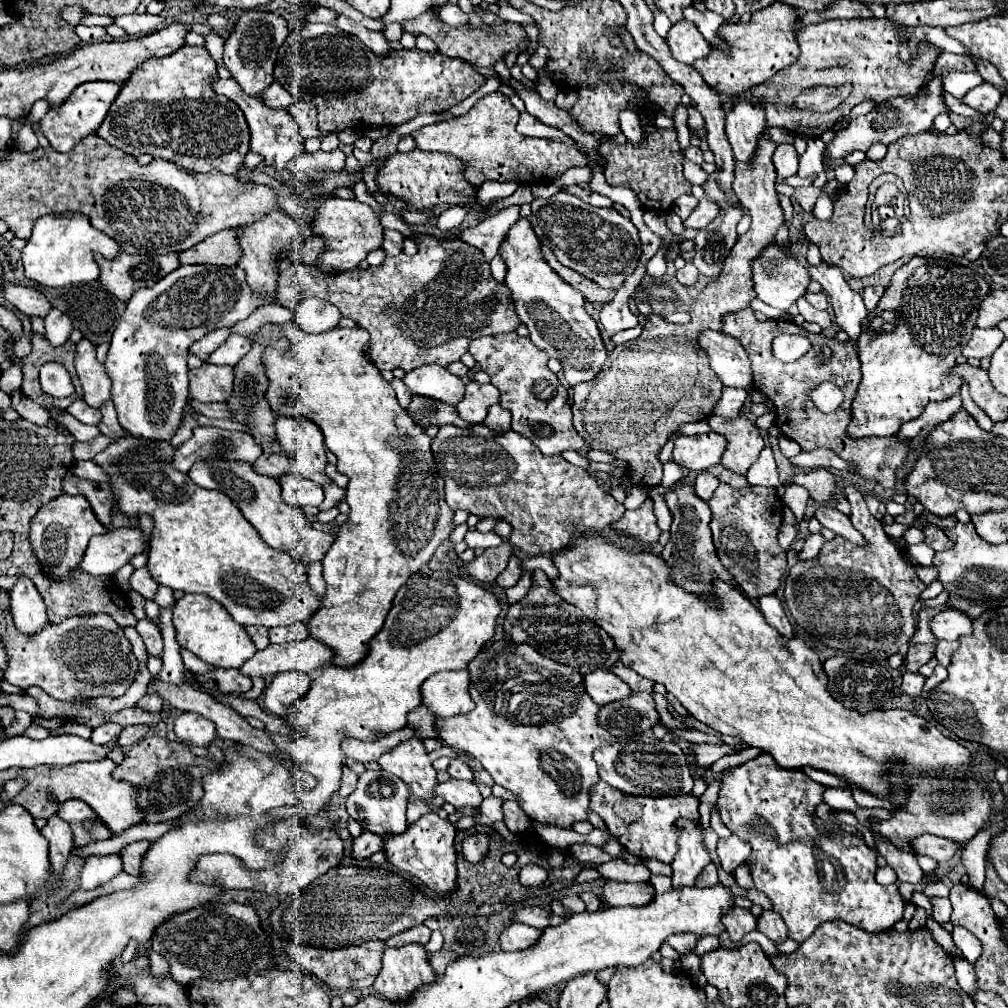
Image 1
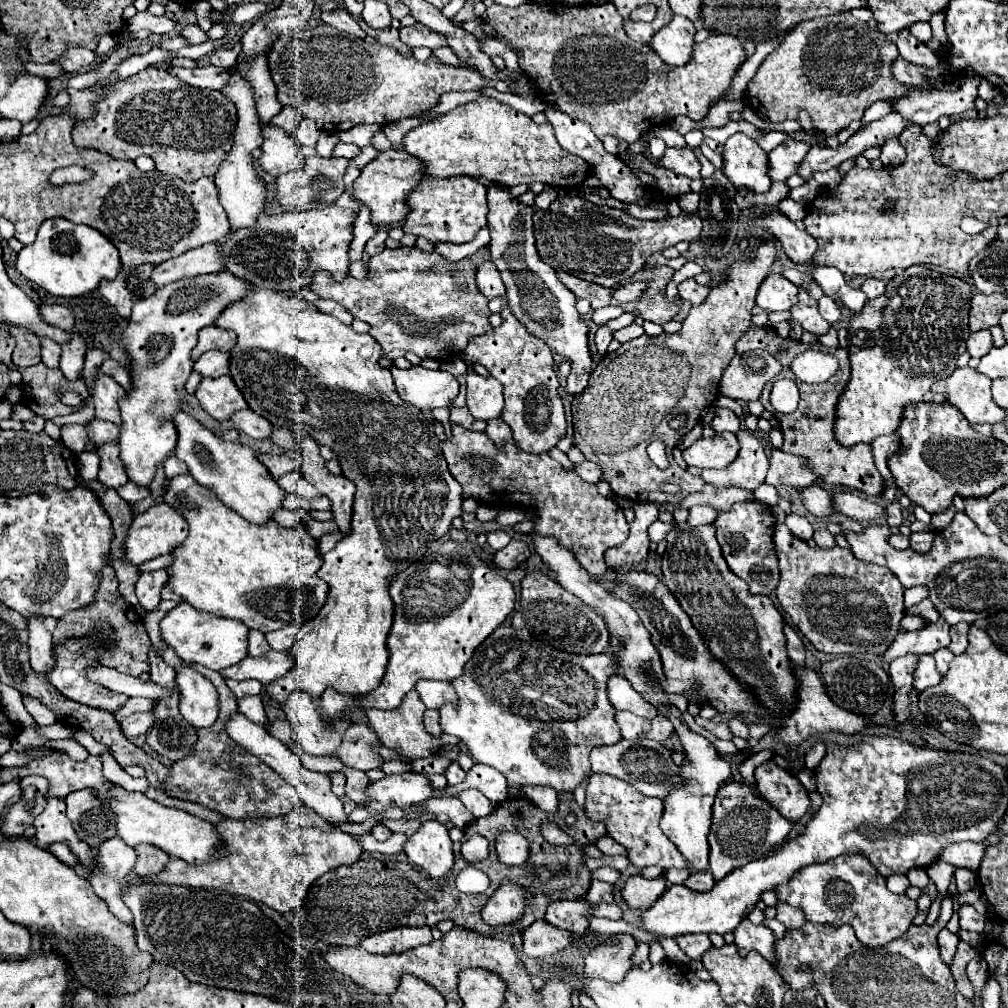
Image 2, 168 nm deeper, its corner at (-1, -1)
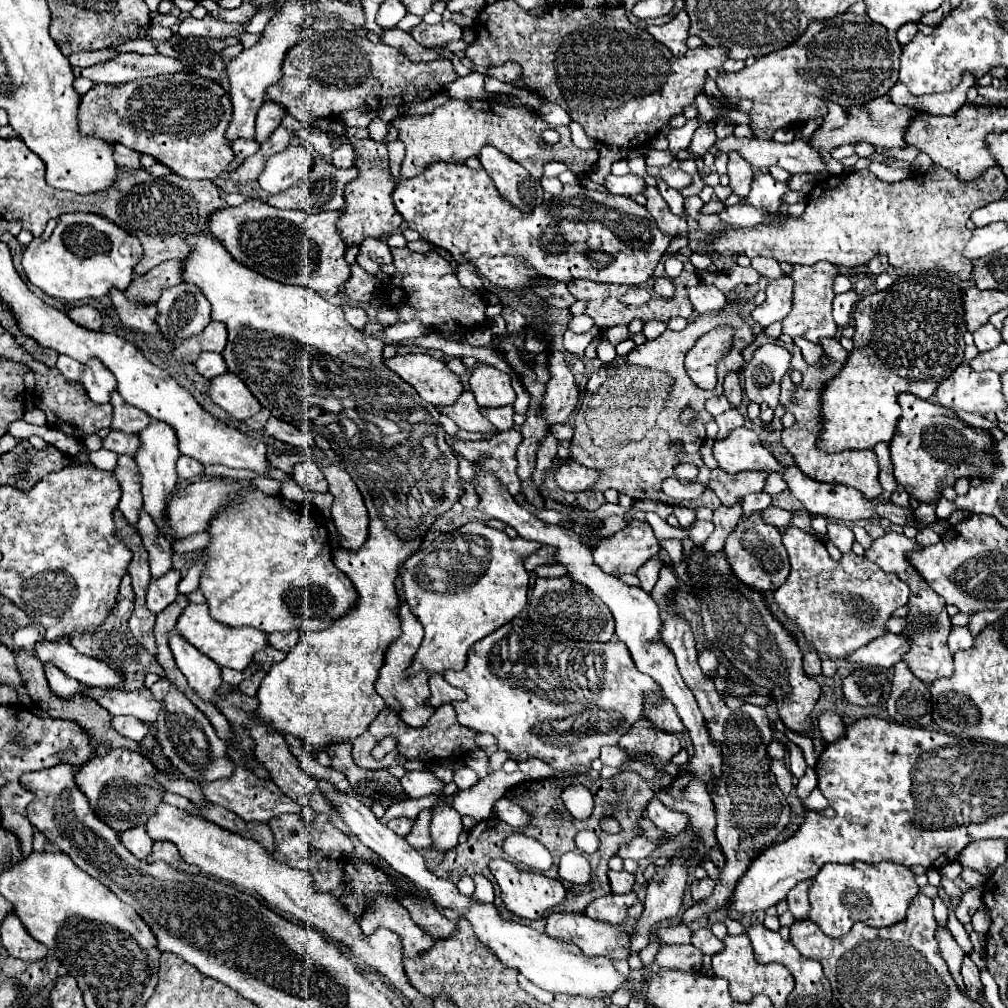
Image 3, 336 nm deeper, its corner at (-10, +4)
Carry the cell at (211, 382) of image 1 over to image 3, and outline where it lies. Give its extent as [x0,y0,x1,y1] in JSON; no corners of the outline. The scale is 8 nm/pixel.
[210,373,262,421]

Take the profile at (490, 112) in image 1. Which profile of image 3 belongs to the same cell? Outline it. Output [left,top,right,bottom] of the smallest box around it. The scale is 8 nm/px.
[392,99,598,179]

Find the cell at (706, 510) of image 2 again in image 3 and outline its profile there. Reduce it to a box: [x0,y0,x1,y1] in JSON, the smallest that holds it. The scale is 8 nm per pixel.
[688,519,714,545]

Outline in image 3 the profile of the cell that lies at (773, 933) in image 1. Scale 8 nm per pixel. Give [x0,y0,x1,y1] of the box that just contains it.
[786,883,810,919]

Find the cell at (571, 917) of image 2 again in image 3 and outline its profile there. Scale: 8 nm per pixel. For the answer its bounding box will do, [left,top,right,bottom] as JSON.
[584,893,638,925]

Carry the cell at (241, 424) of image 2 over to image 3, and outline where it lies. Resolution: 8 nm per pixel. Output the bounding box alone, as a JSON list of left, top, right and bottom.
[264,417,314,447]

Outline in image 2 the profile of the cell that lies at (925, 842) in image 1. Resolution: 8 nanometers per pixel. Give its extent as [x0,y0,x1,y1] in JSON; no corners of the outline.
[941,842,987,872]

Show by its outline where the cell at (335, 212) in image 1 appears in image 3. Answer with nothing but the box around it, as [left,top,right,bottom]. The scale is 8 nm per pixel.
[210,199,350,297]

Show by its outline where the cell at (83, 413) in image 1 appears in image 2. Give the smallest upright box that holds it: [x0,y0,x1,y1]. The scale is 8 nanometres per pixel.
[87,420,119,446]

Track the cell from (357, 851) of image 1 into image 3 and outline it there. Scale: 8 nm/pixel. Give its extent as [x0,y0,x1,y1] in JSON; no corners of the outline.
[386,817,412,837]

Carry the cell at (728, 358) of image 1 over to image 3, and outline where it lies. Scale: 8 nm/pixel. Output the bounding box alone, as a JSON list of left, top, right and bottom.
[742,343,792,405]

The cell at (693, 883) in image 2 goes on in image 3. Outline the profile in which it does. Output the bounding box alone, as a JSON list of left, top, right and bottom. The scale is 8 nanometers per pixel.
[690,877,714,901]

